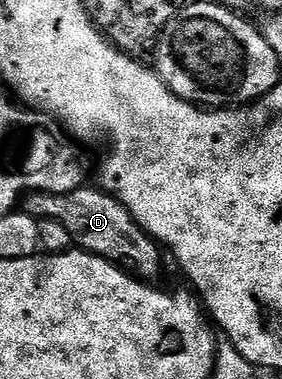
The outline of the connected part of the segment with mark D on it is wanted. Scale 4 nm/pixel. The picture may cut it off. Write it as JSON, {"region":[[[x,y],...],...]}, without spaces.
{"region":[[[95,185],[78,187],[73,193],[45,193],[32,191],[24,198],[22,210],[34,219],[57,219],[69,229],[72,244],[78,250],[100,255],[111,263],[131,259],[134,274],[143,281],[155,281],[163,271],[163,255],[160,244],[156,243],[146,231],[139,228],[134,217],[107,191]]]}

